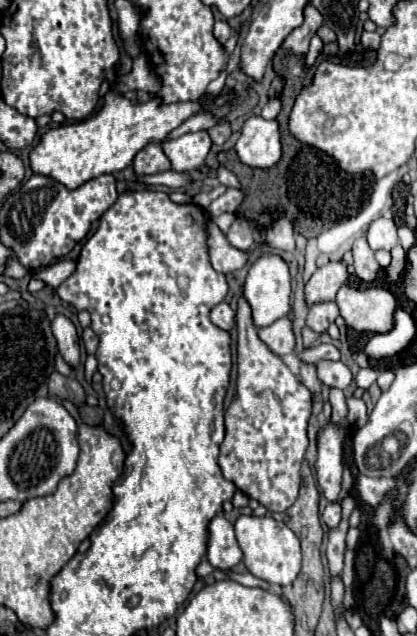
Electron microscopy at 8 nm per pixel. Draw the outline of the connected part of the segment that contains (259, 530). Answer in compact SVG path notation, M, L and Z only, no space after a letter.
M240 515L234 529L238 545L244 553L244 565L252 575L268 581L270 585L280 585L280 587L290 585L296 579L296 575L300 573L300 541L288 529L288 525L272 517Z

